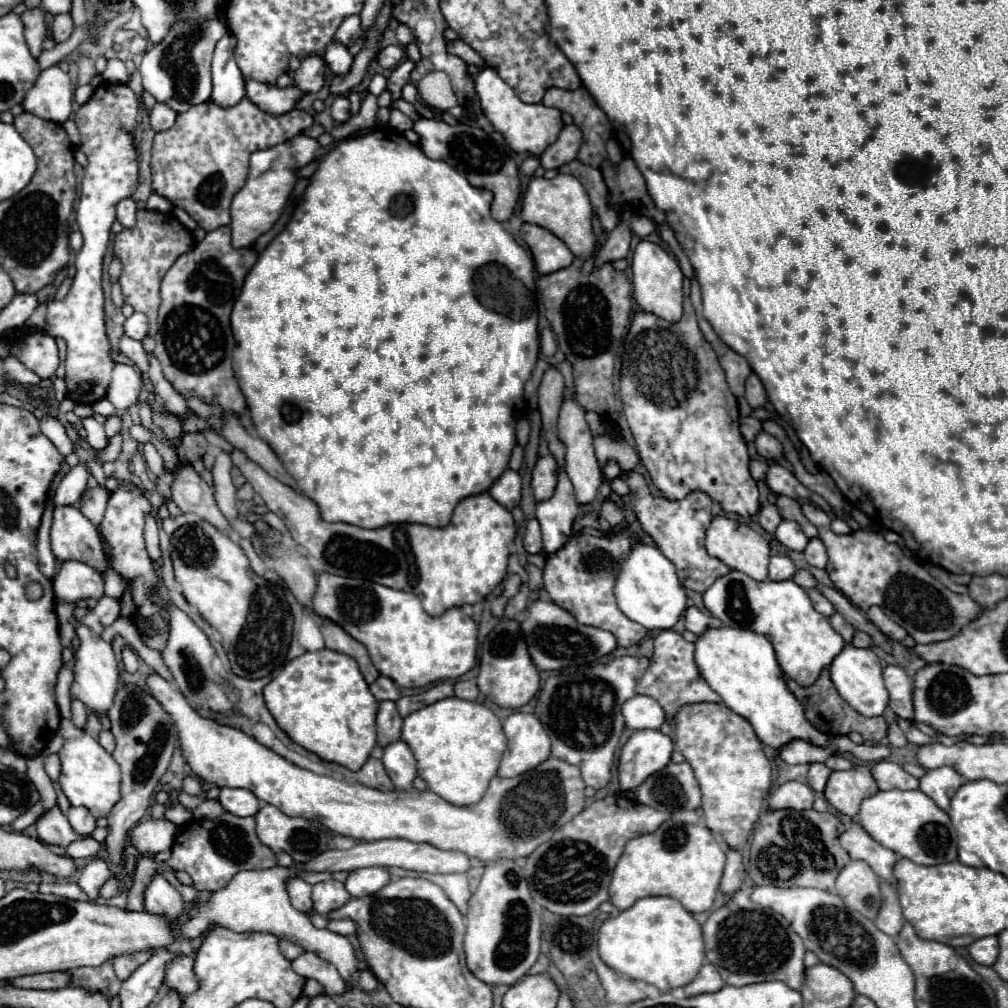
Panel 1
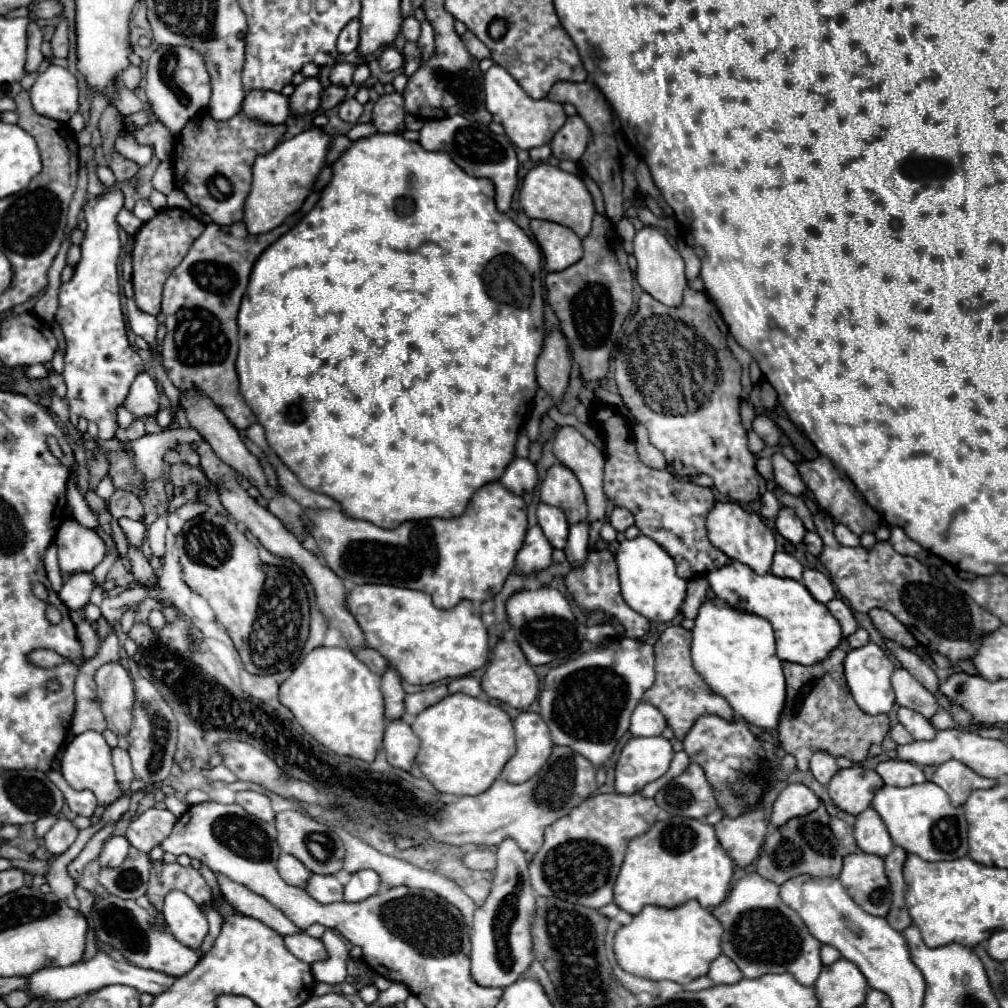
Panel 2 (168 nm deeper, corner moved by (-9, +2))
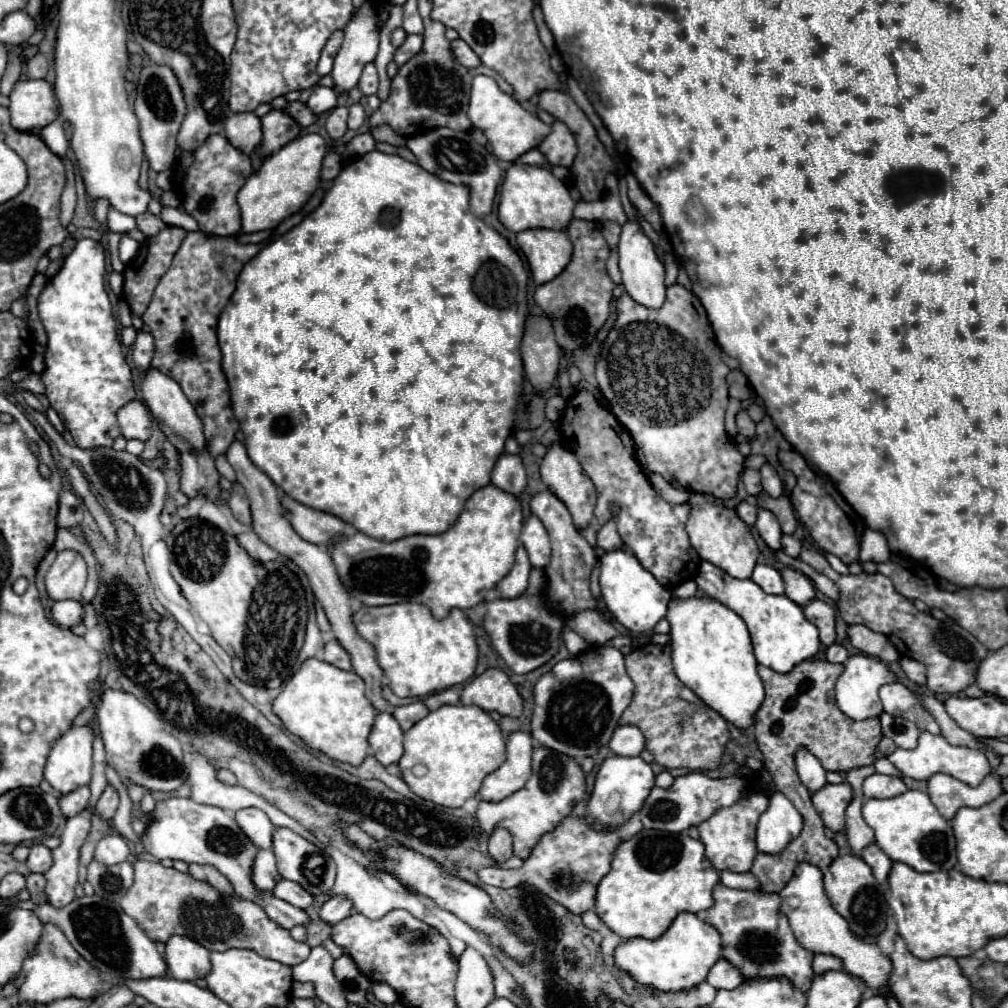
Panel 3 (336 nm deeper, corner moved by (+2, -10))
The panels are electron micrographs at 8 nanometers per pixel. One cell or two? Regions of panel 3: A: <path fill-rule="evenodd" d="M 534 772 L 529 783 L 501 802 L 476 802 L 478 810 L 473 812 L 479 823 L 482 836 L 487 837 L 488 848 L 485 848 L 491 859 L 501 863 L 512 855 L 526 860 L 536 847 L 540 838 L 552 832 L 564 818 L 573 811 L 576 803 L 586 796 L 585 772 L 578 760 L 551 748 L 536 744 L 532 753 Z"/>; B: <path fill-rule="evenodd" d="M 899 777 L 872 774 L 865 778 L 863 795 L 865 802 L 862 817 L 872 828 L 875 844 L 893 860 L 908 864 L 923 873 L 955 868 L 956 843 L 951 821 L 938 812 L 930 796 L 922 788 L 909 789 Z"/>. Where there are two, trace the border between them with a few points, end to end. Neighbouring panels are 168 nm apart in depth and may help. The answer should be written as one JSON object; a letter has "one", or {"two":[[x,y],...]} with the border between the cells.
{"A":{"two":[[487,837],[497,827],[504,827],[512,837],[513,854]]},"B":{"two":[[909,789],[892,797],[865,800]]}}

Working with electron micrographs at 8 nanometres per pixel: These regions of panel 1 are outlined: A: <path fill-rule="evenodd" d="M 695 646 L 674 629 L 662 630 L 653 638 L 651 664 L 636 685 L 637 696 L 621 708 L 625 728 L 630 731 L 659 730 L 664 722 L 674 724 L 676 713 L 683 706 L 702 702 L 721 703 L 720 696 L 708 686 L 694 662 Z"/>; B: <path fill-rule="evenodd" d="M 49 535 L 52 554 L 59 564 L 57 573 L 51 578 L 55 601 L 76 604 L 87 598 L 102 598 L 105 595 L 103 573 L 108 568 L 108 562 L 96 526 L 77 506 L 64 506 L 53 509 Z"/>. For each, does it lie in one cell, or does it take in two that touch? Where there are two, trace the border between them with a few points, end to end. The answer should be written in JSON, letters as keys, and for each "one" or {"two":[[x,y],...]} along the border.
{"A":{"two":[[637,695],[643,694],[652,697],[663,710],[665,721]]},"B":{"two":[[59,564],[69,559],[76,559],[87,563],[102,573]]}}

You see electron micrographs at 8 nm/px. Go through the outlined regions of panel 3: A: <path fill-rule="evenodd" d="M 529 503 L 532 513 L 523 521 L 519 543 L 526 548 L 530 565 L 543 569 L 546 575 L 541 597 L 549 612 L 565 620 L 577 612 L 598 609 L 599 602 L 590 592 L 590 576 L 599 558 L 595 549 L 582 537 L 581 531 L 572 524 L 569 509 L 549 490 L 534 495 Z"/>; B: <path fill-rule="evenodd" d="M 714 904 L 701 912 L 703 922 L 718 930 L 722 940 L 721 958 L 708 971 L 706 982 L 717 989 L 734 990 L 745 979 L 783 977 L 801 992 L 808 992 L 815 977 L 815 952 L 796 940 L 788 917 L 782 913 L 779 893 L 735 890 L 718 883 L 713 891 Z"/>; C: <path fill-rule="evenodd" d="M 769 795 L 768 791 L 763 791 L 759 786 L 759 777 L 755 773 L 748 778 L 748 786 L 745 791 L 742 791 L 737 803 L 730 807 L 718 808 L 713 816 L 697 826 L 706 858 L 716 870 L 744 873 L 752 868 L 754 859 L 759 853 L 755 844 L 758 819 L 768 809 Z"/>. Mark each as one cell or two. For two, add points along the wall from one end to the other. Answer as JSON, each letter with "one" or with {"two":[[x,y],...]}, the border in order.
{"A":{"two":[[531,514],[533,513],[538,518],[549,538],[550,559],[542,568]]},"B":{"two":[[721,958],[727,959],[745,978]]},"C":"one"}

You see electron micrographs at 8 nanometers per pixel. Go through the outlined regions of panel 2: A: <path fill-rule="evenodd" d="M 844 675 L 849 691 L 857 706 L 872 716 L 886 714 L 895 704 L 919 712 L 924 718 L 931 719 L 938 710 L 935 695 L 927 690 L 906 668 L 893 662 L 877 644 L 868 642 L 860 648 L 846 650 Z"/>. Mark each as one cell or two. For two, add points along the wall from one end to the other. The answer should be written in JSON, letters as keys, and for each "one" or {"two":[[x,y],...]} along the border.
{"A":{"two":[[897,665],[890,676],[890,684],[896,703]]}}

